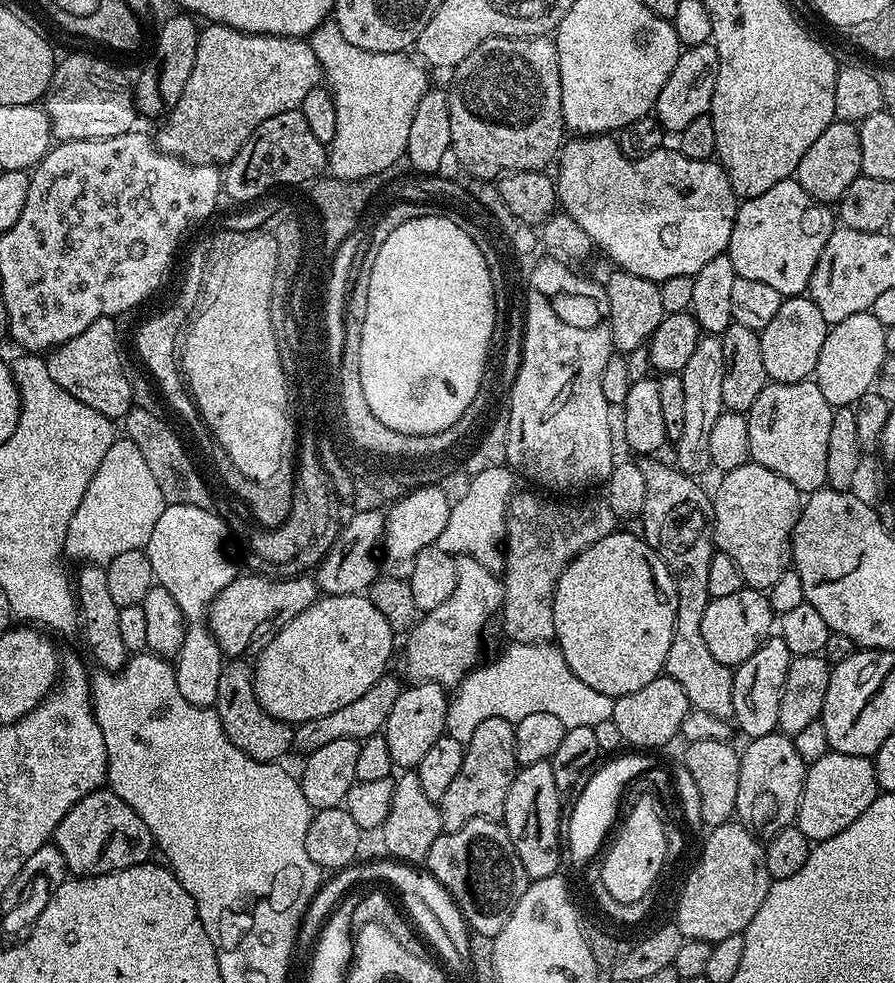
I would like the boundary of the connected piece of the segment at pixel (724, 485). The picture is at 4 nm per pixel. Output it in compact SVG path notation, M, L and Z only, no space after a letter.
M751 462L738 466L738 470L723 473L719 479L720 485L712 496L712 539L715 547L734 558L734 566L738 566L747 587L766 590L774 586L774 582L778 582L780 575L790 567L792 531L800 517L802 493L786 482L782 474L774 474L774 470L766 470L766 466Z

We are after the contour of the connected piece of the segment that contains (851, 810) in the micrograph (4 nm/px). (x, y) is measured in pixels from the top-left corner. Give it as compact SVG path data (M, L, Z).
M830 750L818 758L818 762L807 765L795 827L800 828L810 842L834 838L834 834L842 834L842 830L846 830L846 826L850 826L850 822L854 822L854 818L858 818L877 795L876 766L869 757Z

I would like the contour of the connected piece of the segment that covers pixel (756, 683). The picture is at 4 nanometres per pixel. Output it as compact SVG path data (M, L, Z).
M778 634L768 639L746 658L746 662L735 665L732 673L734 682L734 710L731 719L735 727L745 732L745 737L765 736L778 729L779 704L782 702L783 687L786 686L787 670L790 669L793 655L790 646L782 642Z

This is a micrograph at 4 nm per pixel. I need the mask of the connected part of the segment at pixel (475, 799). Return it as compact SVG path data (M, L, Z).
M486 718L478 725L478 730L470 734L470 742L464 745L462 770L458 770L454 782L446 789L446 794L438 801L444 832L453 832L466 822L486 818L500 820L504 815L506 794L510 782L516 777L516 730L513 721L506 718Z

